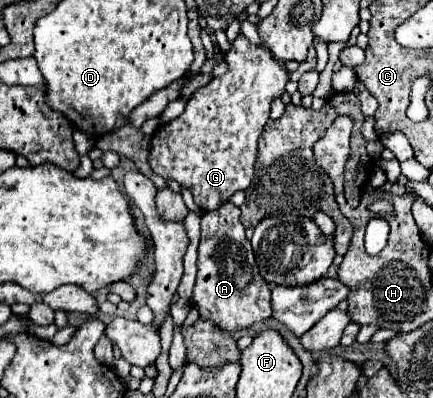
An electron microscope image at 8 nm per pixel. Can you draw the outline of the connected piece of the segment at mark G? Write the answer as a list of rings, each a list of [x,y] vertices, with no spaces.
[[[239,34],[233,42],[233,48],[227,52],[227,74],[211,80],[207,86],[199,88],[189,100],[185,112],[173,122],[161,124],[151,138],[149,162],[151,170],[167,180],[177,180],[183,188],[189,188],[195,204],[203,212],[213,212],[221,204],[229,202],[229,198],[237,190],[247,190],[255,176],[255,160],[257,160],[257,140],[261,130],[271,114],[271,100],[285,92],[287,72],[283,64],[279,64],[267,48],[253,46],[243,34]]]

